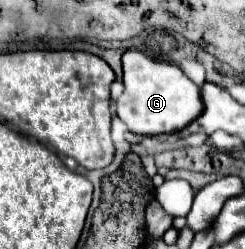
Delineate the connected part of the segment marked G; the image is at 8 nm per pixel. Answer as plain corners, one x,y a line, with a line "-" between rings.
127,50
123,54
123,82
125,90
115,102
115,112
133,134
155,136
179,132
203,112
199,86
195,86
179,66
153,60
139,50

